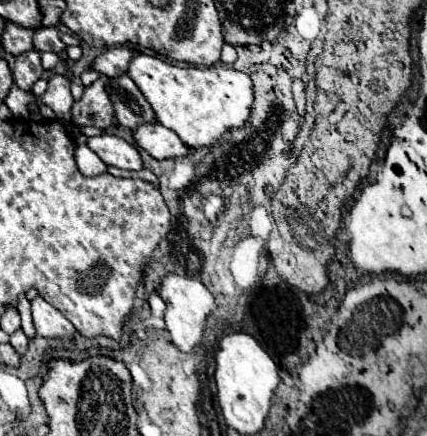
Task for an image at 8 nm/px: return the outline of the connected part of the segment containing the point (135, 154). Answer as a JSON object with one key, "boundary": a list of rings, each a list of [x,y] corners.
{"boundary":[[[105,133],[99,137],[89,137],[87,147],[91,151],[95,151],[105,165],[113,165],[119,169],[129,169],[129,171],[133,171],[133,169],[137,171],[143,167],[139,151],[115,135]]]}

